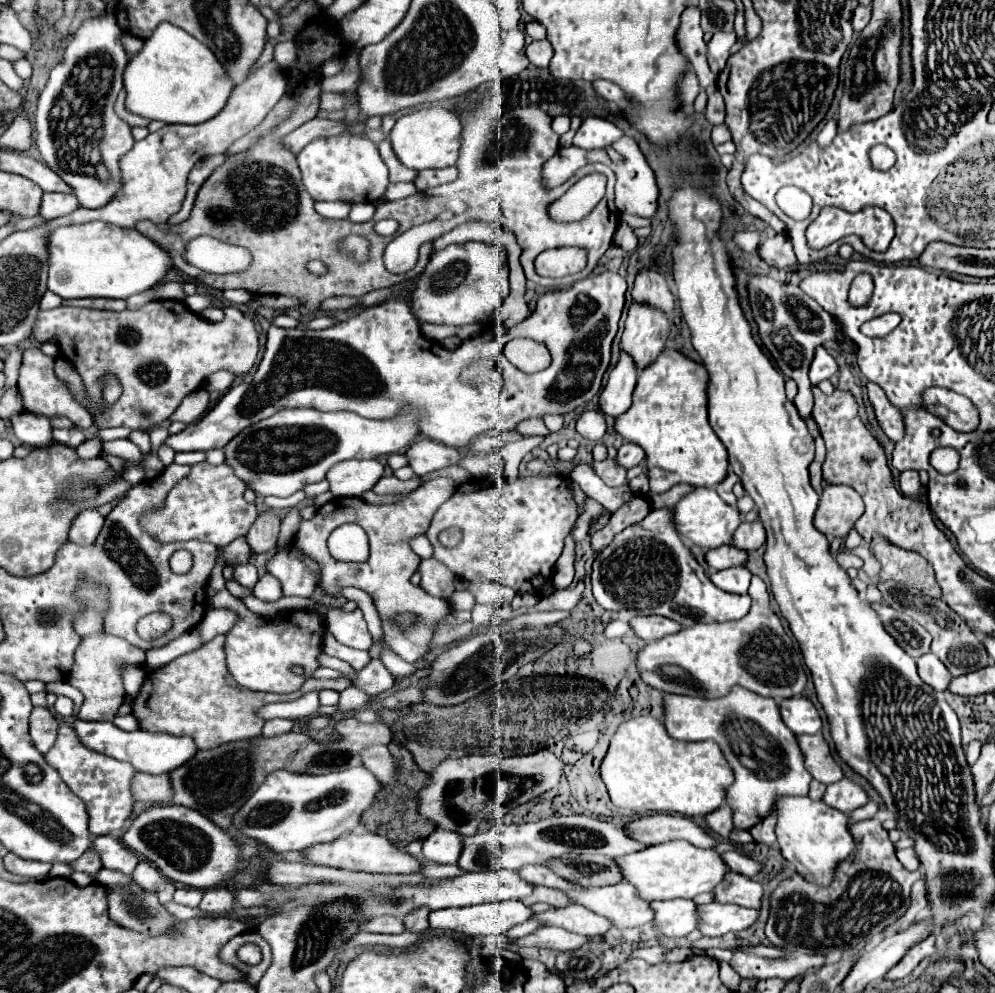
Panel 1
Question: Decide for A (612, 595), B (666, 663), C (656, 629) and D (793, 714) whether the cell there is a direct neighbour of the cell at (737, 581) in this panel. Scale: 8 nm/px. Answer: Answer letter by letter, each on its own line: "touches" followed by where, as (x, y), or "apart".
A: touches (723, 589)
B: touches (749, 584)
C: apart
D: apart

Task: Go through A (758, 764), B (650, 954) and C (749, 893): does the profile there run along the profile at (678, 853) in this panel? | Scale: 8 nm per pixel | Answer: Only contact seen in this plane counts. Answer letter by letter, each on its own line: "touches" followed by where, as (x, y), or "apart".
A: apart
B: apart
C: touches (720, 881)

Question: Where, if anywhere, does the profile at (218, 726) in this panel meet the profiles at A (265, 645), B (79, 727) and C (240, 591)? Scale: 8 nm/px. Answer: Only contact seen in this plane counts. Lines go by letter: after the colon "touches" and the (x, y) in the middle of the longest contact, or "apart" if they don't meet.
A: touches (254, 689)
B: touches (171, 735)
C: apart

